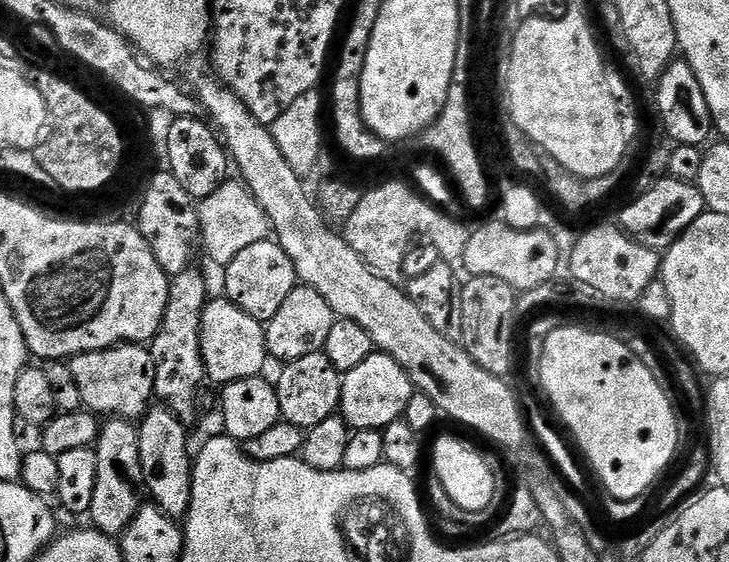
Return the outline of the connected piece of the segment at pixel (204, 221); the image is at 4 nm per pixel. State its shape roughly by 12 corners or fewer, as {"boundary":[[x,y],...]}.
{"boundary":[[239,179],[199,201],[203,249],[219,266],[269,239]]}

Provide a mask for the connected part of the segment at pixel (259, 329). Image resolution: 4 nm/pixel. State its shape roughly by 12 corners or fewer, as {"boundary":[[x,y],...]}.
{"boundary":[[227,298],[202,314],[202,358],[217,386],[259,376],[266,328]]}

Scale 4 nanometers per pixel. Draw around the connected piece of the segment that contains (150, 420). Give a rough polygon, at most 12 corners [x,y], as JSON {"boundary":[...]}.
{"boundary":[[163,406],[138,424],[143,487],[173,518],[192,501],[189,429]]}

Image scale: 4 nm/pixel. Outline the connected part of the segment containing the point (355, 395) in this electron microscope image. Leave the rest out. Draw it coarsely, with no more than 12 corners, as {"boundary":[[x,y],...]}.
{"boundary":[[376,350],[343,373],[338,412],[355,431],[403,417],[414,385]]}

